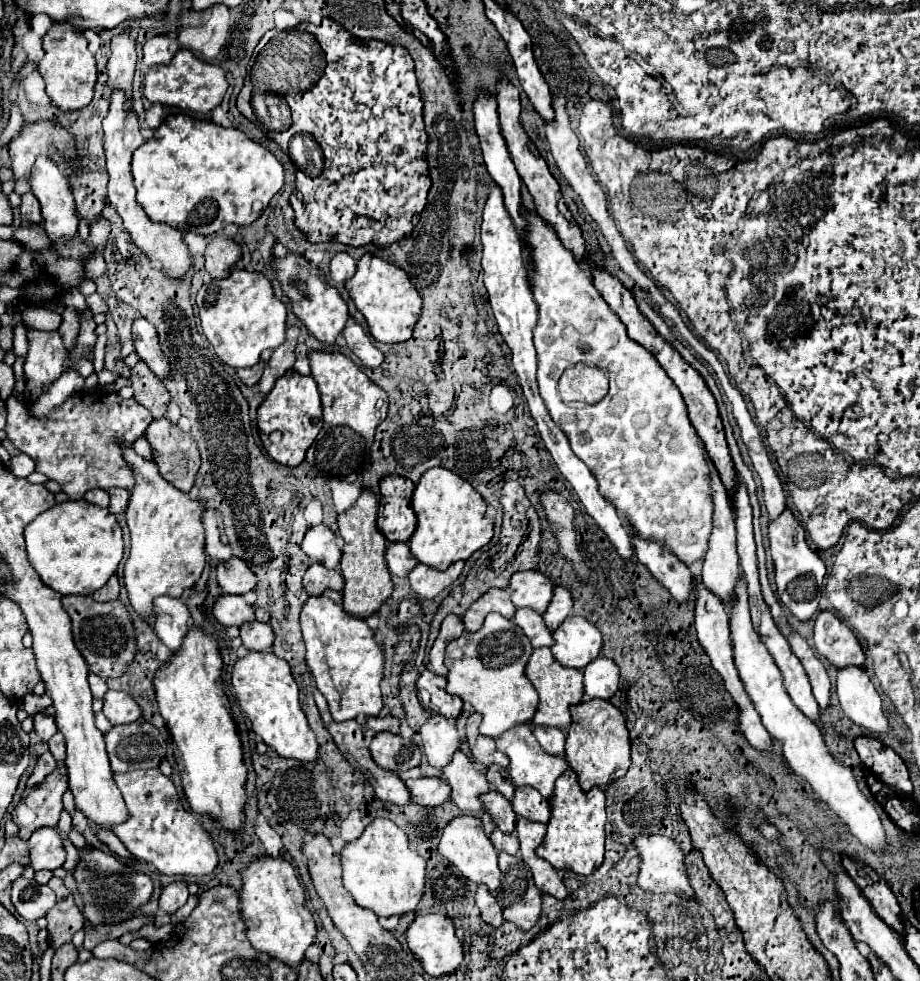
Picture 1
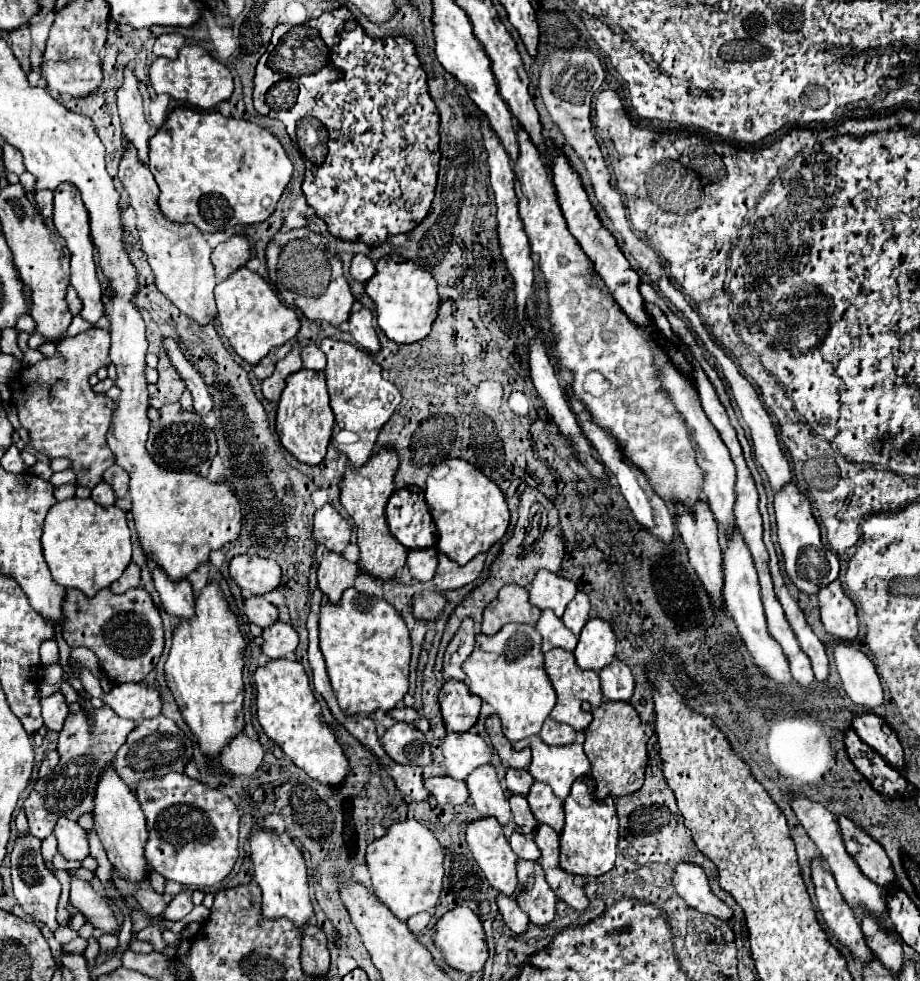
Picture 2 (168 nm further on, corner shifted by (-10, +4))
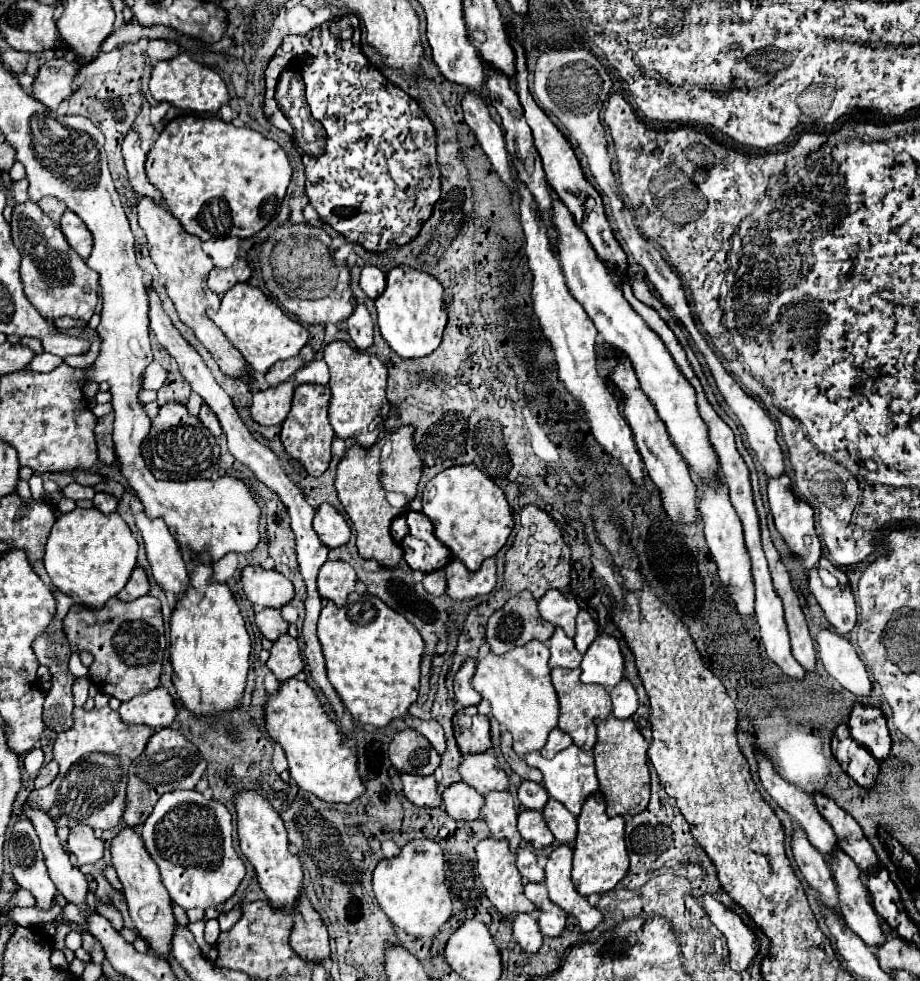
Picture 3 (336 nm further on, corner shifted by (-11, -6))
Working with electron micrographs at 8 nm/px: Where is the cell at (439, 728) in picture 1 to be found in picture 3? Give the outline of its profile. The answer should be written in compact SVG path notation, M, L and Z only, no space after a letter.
M493 751L463 755L463 761L459 763L459 775L463 783L481 795L507 789L507 773L501 769Z

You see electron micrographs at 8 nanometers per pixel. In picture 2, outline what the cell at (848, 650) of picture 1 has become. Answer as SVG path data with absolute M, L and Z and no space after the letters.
M832 581L818 593L822 623L828 633L840 635L844 641L854 641L858 637L858 617L856 607L850 597L842 591L840 581Z

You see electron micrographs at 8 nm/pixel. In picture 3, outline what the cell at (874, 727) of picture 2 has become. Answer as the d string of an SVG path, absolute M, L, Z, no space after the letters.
M855 705L849 719L851 737L861 743L877 761L885 761L891 753L891 737L881 709L869 705Z

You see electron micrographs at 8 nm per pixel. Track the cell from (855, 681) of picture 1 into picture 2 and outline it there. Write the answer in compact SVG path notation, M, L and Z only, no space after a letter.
M852 643L834 645L834 661L848 697L864 707L874 709L884 703L884 691L874 663Z

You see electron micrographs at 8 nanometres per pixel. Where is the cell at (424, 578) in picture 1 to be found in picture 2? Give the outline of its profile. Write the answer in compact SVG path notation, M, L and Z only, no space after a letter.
M444 553L438 555L440 563L438 563L438 571L434 575L434 585L440 591L448 591L448 589L460 589L472 581L476 581L482 575L484 569L484 561L486 561L486 553L476 555L472 561L468 561L464 567L456 565L452 559L448 559Z

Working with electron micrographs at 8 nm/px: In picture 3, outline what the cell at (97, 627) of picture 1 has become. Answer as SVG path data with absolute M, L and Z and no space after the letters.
M143 595L135 601L119 601L113 597L101 611L73 605L63 619L63 633L73 653L89 651L95 657L89 667L89 679L99 691L117 697L119 701L129 701L159 685L165 653L165 629L159 599Z

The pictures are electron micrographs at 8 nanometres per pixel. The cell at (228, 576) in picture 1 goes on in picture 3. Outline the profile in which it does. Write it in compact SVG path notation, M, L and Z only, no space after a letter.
M249 565L241 571L241 583L247 599L259 607L279 609L287 605L295 595L293 583L287 577L257 565Z

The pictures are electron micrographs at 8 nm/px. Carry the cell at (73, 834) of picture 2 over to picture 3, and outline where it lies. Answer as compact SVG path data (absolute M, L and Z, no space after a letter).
M85 825L71 827L67 843L69 843L69 851L77 857L79 865L97 863L103 857L103 851L105 851L103 841L97 839L93 829L85 827Z

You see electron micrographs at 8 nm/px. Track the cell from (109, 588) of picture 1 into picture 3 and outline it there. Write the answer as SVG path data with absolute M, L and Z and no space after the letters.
M137 565L137 567L133 569L133 575L131 575L129 583L123 587L121 595L117 595L117 597L119 597L121 601L133 601L133 599L137 599L137 597L147 595L147 591L149 591L147 575L145 575L143 567L139 567L139 565Z

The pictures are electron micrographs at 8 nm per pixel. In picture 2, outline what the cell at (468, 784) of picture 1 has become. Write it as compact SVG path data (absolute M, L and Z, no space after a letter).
M482 765L466 779L470 789L470 799L474 807L484 817L496 817L502 825L506 825L512 819L508 799L498 783L496 771L492 765Z

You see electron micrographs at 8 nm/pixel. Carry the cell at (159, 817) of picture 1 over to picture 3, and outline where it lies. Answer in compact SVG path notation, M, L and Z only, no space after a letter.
M195 789L165 793L141 825L141 837L161 871L165 889L183 909L221 905L245 877L245 865L233 847L233 817L229 809Z

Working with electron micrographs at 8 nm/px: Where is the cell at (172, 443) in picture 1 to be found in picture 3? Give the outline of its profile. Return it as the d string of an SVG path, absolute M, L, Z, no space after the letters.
M167 403L153 419L149 437L141 445L141 453L155 479L171 479L171 481L211 479L219 457L219 445L217 439L209 433L209 429L203 427L197 417L187 413L185 405Z

